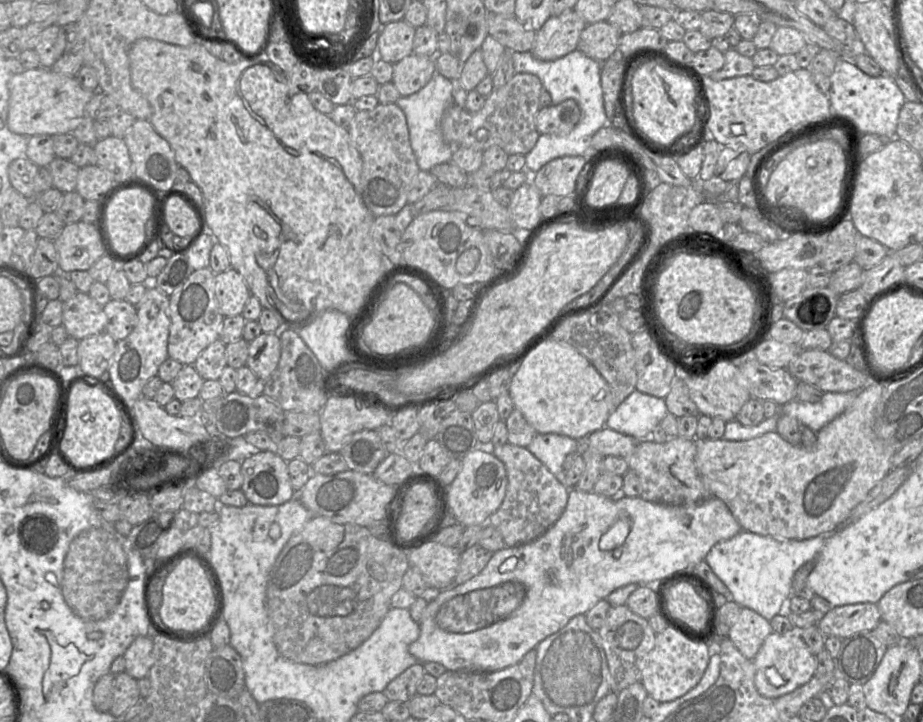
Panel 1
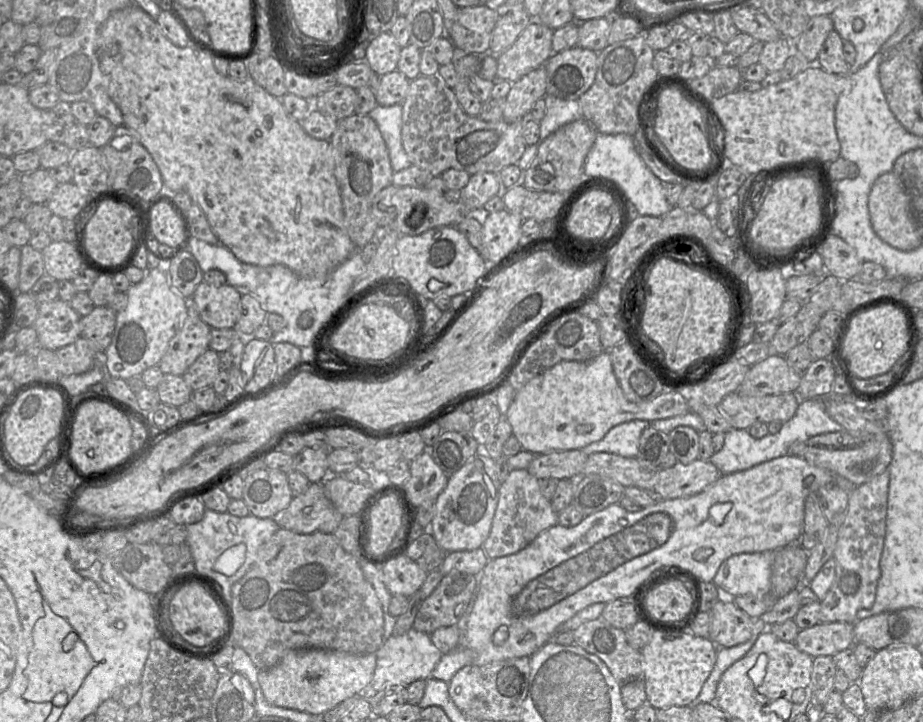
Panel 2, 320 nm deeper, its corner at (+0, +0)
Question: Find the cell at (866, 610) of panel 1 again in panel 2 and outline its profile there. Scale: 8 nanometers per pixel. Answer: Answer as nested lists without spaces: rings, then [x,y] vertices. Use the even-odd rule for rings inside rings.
[[[847,622],[821,623],[799,630],[796,646],[811,657],[833,656],[854,646],[854,624]]]

